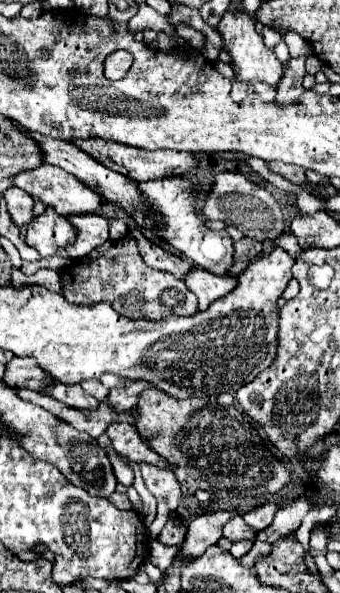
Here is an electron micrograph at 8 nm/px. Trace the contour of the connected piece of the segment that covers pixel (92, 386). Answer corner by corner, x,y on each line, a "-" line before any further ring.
97,379
84,381
81,383
81,386
86,393
99,402
101,402
102,399
106,399
106,395
108,395
108,389
104,389
104,387
100,385
100,381

